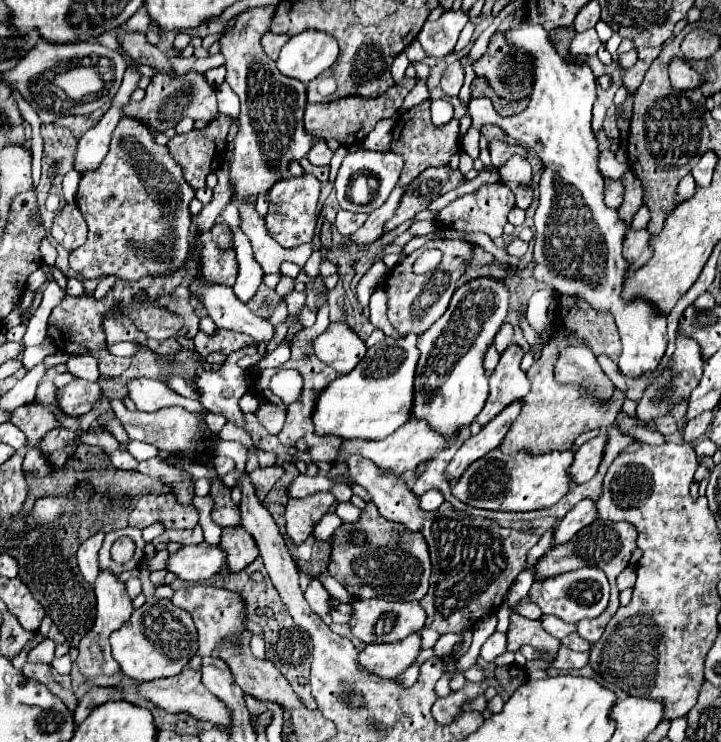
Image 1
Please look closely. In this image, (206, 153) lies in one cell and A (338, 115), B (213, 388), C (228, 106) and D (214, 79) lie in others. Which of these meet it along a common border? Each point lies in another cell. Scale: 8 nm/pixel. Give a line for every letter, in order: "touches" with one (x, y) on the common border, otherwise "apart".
A: apart
B: apart
C: touches (226, 115)
D: apart

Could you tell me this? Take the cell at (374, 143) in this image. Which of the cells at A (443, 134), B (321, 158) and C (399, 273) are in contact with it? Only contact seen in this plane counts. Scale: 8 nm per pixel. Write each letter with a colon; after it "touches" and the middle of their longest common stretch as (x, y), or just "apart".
A: touches (391, 132)
B: apart
C: apart

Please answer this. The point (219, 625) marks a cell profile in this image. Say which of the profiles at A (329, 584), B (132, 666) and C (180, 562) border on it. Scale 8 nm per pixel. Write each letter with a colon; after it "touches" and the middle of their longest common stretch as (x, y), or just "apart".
A: apart
B: touches (192, 620)
C: touches (193, 583)

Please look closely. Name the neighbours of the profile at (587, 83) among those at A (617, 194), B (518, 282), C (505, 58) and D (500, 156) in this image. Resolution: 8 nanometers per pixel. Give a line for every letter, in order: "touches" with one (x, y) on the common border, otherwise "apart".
A: touches (604, 199)
B: touches (535, 276)
C: touches (530, 58)
D: touches (522, 144)

